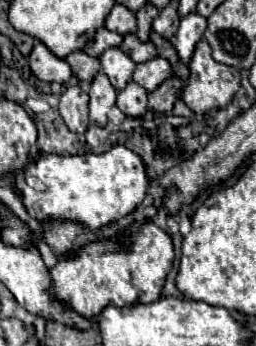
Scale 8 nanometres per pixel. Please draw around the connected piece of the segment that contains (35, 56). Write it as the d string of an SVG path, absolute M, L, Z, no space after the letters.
M41 41L35 43L31 55L29 55L29 67L35 73L35 77L39 77L41 81L53 83L67 83L71 79L71 67L65 59L53 55Z

